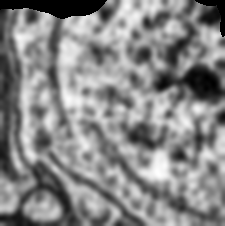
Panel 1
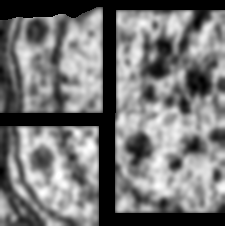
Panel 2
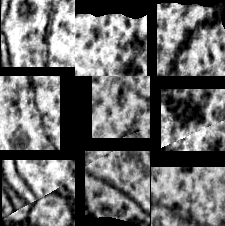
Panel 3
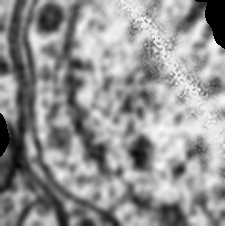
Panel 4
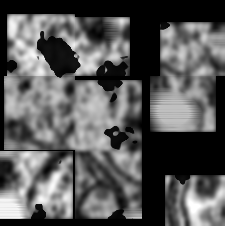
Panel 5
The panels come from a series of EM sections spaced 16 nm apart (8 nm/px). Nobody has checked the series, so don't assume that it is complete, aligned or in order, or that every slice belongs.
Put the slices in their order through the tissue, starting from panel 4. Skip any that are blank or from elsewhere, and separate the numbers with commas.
4, 5, 2, 3, 1

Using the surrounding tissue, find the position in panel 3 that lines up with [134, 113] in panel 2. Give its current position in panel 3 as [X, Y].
[128, 107]

